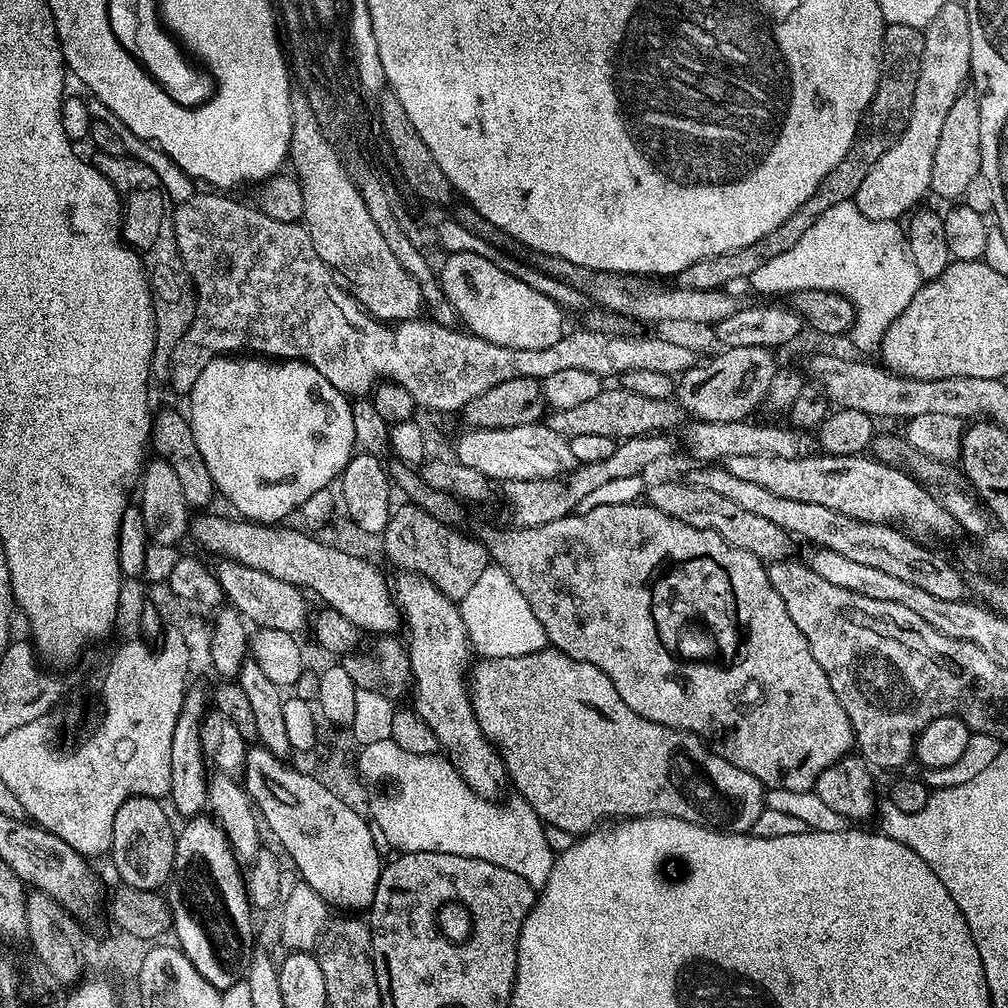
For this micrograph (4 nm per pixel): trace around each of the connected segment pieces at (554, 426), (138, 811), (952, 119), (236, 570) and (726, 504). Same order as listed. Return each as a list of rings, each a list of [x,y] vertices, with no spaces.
[[[619,386],[601,387],[595,398],[573,406],[571,410],[552,410],[547,413],[546,423],[554,434],[562,434],[566,439],[578,438],[578,434],[603,434],[614,441],[629,440],[635,436],[664,434],[676,423],[681,423],[682,409],[675,399],[645,398]]]
[[[132,796],[126,802],[122,802],[122,806],[118,806],[118,810],[114,814],[110,857],[112,856],[112,864],[116,867],[117,874],[120,875],[119,883],[121,885],[155,892],[163,889],[172,879],[172,867],[176,857],[176,832],[160,804],[163,803],[155,796]]]
[[[964,90],[957,97],[954,106],[950,106],[950,114],[946,114],[946,122],[942,122],[942,134],[938,134],[938,150],[934,150],[931,191],[952,200],[948,202],[959,201],[966,194],[966,186],[973,181],[975,175],[980,174],[981,166],[982,122],[980,121],[980,97],[971,91]]]
[[[220,558],[215,563],[214,571],[224,592],[224,600],[237,608],[249,625],[256,624],[252,626],[257,629],[286,630],[293,634],[300,634],[303,628],[305,631],[310,611],[301,589],[290,582],[282,582],[282,578],[270,578],[270,574],[262,574],[262,570],[250,570],[250,566],[242,566],[242,562]]]
[[[680,480],[649,483],[646,488],[646,500],[664,514],[670,514],[692,526],[709,528],[710,531],[726,538],[726,542],[730,542],[732,546],[738,546],[765,562],[785,559],[789,555],[788,547],[794,542],[789,532],[778,527],[770,518],[762,518],[762,514],[745,510],[738,506],[738,502],[730,502],[730,498],[710,490],[703,483],[683,484]]]

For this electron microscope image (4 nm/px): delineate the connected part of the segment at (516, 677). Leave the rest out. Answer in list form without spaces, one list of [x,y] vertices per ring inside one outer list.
[[[546,646],[534,654],[526,654],[518,658],[477,659],[470,668],[468,694],[472,697],[472,709],[478,718],[478,726],[482,734],[486,734],[491,744],[495,744],[496,751],[504,760],[506,776],[510,784],[512,780],[513,786],[516,787],[515,791],[537,812],[545,824],[558,826],[558,830],[566,830],[573,834],[587,834],[592,829],[601,827],[605,822],[633,820],[639,816],[673,816],[717,830],[747,833],[754,826],[758,814],[762,814],[765,808],[766,789],[758,782],[758,778],[754,778],[754,774],[746,774],[746,770],[726,762],[726,758],[718,755],[705,741],[692,732],[679,732],[677,728],[662,726],[658,722],[650,722],[634,714],[634,710],[630,710],[626,702],[622,702],[618,690],[614,690],[614,682],[606,678],[602,669],[590,662],[578,662],[554,647]]]

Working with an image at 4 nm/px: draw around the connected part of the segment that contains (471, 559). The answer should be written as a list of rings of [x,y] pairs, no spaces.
[[[404,502],[391,513],[382,533],[384,552],[397,564],[397,569],[416,572],[426,577],[446,598],[459,602],[478,583],[482,570],[490,567],[488,549],[471,535],[463,536],[455,527],[432,517],[420,506]]]

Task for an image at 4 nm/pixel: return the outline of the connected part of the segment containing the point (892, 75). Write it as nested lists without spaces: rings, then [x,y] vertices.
[[[888,24],[884,29],[884,55],[880,58],[880,81],[876,87],[876,93],[868,106],[868,111],[863,117],[862,131],[857,135],[855,142],[850,146],[846,158],[822,178],[818,190],[782,226],[770,230],[758,242],[750,242],[750,246],[742,246],[738,250],[730,250],[726,254],[714,254],[710,258],[698,258],[686,270],[682,270],[674,277],[674,284],[677,288],[686,290],[698,290],[699,292],[714,292],[724,290],[727,284],[732,284],[735,280],[747,281],[758,270],[758,266],[766,266],[770,258],[778,258],[778,254],[786,254],[786,250],[791,250],[798,238],[808,234],[812,224],[817,218],[831,213],[839,204],[844,204],[853,199],[862,186],[862,178],[870,174],[870,166],[886,154],[886,150],[892,147],[896,137],[903,132],[908,115],[914,102],[914,86],[918,82],[918,70],[920,69],[920,55],[924,49],[923,31],[914,26],[902,26],[901,24]]]

